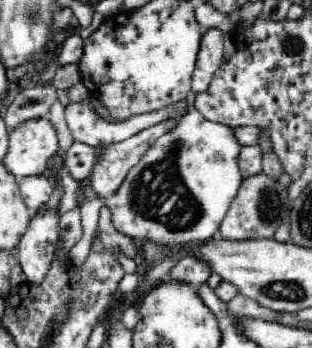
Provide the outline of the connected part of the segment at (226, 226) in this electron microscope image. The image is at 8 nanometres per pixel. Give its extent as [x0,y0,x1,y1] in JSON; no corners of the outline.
[219,171,288,242]

